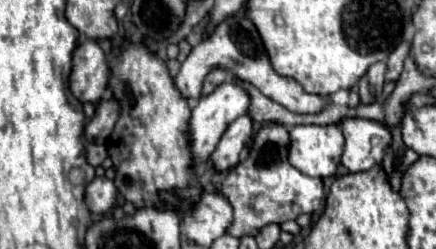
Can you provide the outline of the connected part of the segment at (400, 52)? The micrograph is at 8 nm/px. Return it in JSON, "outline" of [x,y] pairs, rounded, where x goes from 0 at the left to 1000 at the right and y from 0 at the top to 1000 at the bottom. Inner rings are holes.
{"outline":[[[922,169],[894,217],[894,233],[890,233],[890,281],[885,281],[885,329],[908,329],[908,313],[922,297],[927,233],[936,225],[936,209],[940,209],[940,177],[936,169]]]}

